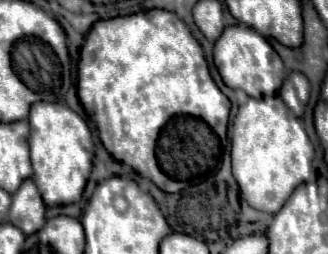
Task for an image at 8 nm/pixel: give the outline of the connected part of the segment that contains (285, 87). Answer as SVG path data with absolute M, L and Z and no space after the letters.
M290 72L280 88L282 100L288 104L288 108L300 118L304 114L304 106L310 96L310 82L302 72Z

